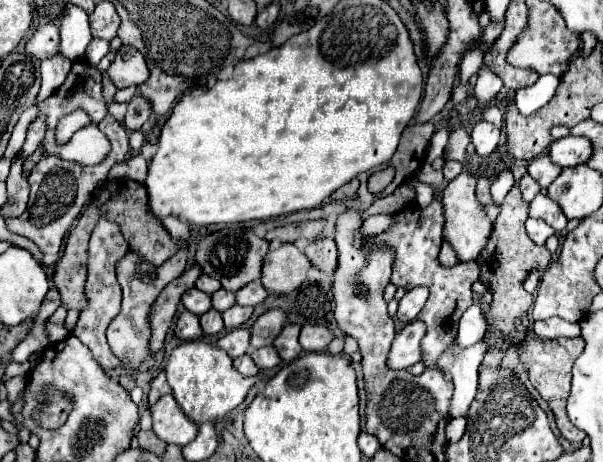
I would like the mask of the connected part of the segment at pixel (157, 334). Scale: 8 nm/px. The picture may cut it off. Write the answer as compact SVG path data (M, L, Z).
M193 266L193 268L185 270L183 276L175 278L167 288L163 288L159 298L153 302L151 312L149 312L149 326L151 326L149 354L151 356L155 356L163 348L163 340L165 340L167 330L169 330L169 326L173 322L173 316L177 312L177 304L181 302L183 292L189 290L195 284L199 274L201 274L199 266Z

